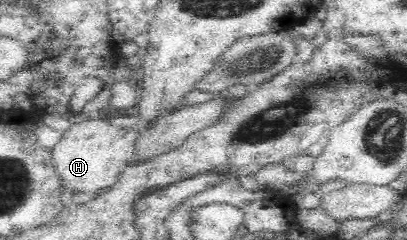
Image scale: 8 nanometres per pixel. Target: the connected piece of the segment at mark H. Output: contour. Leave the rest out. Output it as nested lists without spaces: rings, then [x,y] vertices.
[[[127,115],[71,124],[60,141],[50,149],[50,161],[60,187],[68,187],[76,193],[98,195],[115,185],[121,172],[130,165],[134,141],[142,126],[139,117]]]

